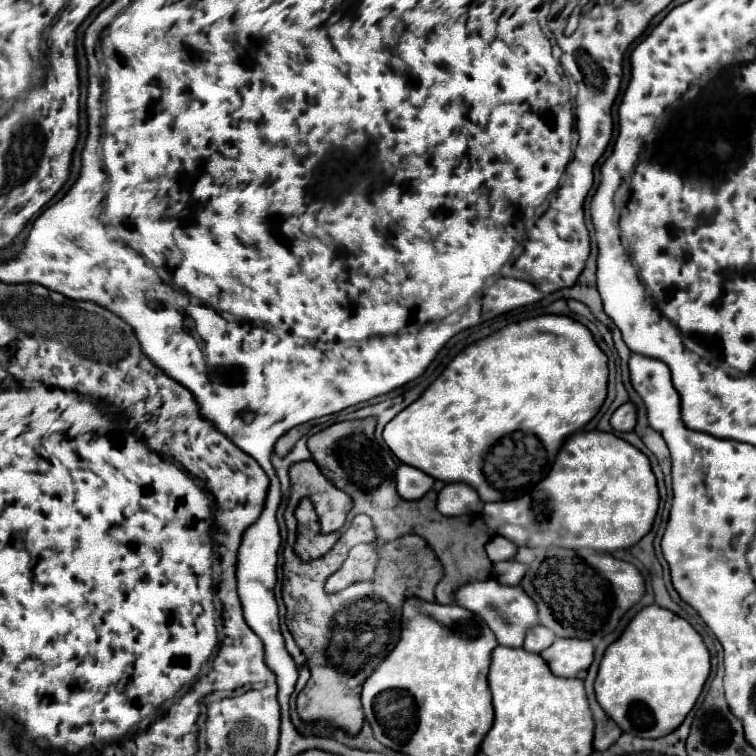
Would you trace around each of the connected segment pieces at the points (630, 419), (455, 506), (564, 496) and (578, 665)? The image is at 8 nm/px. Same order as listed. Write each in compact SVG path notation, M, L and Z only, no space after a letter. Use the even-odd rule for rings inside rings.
M625 402L623 406L619 406L611 416L611 426L617 432L633 432L635 422L637 422L637 410L631 402Z
M445 484L437 498L437 510L443 516L463 516L463 514L479 514L483 508L481 498L475 488L469 484Z
M591 430L591 432L575 432L573 436L567 438L567 442L563 444L553 462L551 472L547 474L545 480L541 480L541 484L537 484L531 496L503 502L487 502L483 508L483 516L485 522L491 524L491 530L495 534L505 536L517 546L529 548L561 546L573 550L593 548L599 552L615 552L621 548L631 548L651 530L653 520L657 516L657 508L659 508L659 490L649 458L629 442L617 438L615 434ZM533 498L549 500L549 508L553 512L549 524L533 524L533 510L531 510Z
M555 640L547 650L541 652L551 672L561 678L585 680L587 670L593 662L591 640Z

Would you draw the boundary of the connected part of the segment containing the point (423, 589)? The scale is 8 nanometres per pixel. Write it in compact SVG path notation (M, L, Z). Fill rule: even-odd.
M312 460L297 462L291 466L291 494L285 512L288 538L283 550L283 600L287 606L287 626L297 646L307 656L311 678L297 698L297 714L303 722L327 722L333 728L341 728L349 736L361 732L363 708L361 708L361 686L379 666L379 662L395 648L401 634L401 608L405 598L417 596L433 602L433 588L443 576L443 566L435 552L427 546L421 536L403 536L395 542L381 546L379 564L373 580L353 584L333 596L325 592L325 580L331 572L339 570L339 564L347 558L347 552L355 544L375 542L371 518L361 514L355 516L351 526L341 534L333 550L325 556L309 562L297 558L294 546L297 538L295 508L303 498L309 498L321 522L321 532L339 530L345 524L351 500L319 472Z

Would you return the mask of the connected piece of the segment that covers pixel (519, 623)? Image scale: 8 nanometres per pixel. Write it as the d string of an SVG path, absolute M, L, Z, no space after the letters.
M493 578L483 580L483 582L471 582L471 584L465 584L455 594L455 602L479 614L487 622L487 626L493 630L501 646L521 648L525 640L525 632L537 626L537 608L533 608L533 600L529 600L529 596L521 592L521 586L503 586L503 584L493 582Z

